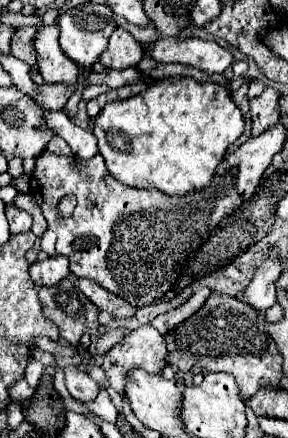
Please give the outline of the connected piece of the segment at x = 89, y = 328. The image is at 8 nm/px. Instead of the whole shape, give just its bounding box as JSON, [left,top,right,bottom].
[39,274,99,346]

